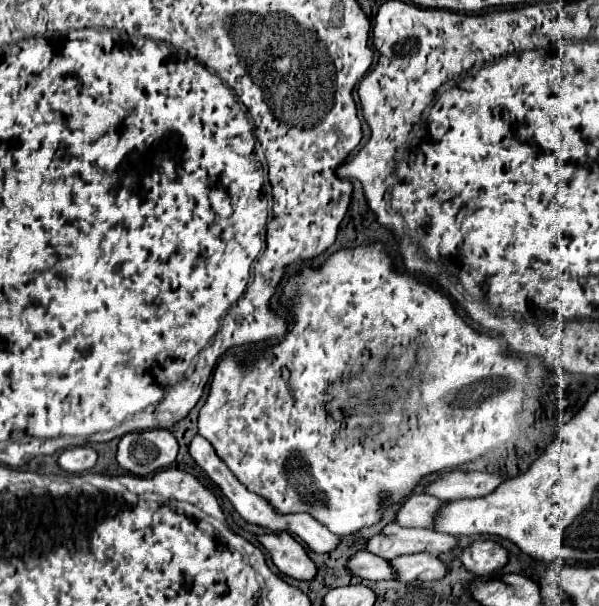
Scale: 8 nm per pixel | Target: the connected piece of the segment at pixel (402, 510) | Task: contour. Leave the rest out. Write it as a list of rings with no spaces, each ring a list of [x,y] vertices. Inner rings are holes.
[[[415,493],[409,495],[397,509],[395,513],[395,523],[403,527],[431,527],[433,525],[433,515],[441,507],[441,499]]]

